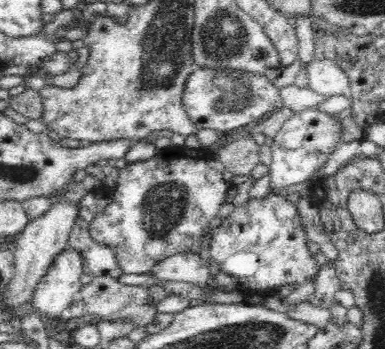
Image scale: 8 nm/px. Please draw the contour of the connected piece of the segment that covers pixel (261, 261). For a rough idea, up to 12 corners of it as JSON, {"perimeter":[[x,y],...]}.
{"perimeter":[[249,199],[212,229],[216,272],[267,298],[313,280],[296,205]]}

